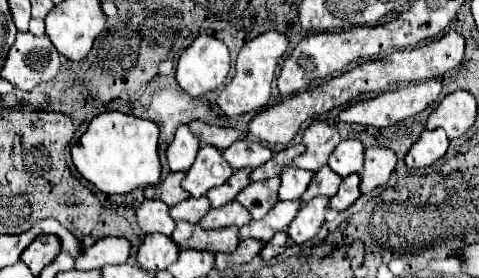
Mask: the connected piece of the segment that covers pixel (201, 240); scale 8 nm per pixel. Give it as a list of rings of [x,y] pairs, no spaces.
[[[179,220],[171,238],[181,246],[181,250],[209,250],[209,252],[233,252],[239,246],[239,228],[227,226],[219,230],[205,230],[199,224]]]

